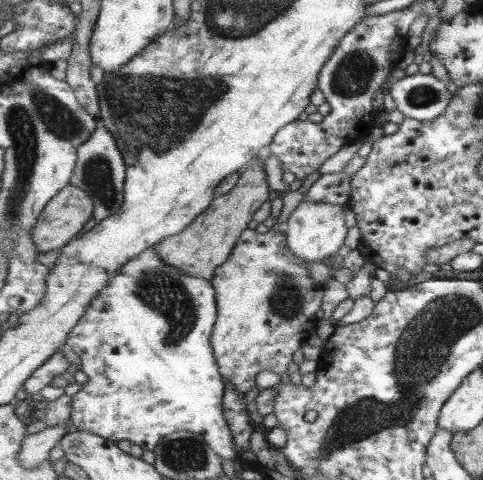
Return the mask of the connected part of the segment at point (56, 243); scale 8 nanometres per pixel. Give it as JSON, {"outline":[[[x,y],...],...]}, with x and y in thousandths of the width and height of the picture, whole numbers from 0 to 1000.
{"outline":[[[149,385],[130,392],[130,398],[97,427],[89,448],[81,452],[81,465],[64,481],[77,525],[91,529],[139,515],[139,508],[147,506],[147,498],[153,498],[172,481],[176,465],[195,454],[195,440],[195,417],[176,396]]]}

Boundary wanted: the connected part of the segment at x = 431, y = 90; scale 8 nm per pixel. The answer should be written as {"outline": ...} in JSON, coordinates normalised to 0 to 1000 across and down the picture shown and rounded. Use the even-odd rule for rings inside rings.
{"outline":[[[890,152],[843,156],[818,171],[807,196],[820,225],[839,242],[863,250],[909,246],[936,215],[934,192],[921,171]]]}

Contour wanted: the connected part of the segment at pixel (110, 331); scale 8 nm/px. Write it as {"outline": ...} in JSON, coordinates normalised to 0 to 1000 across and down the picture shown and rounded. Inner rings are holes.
{"outline":[[[325,515],[304,517],[284,538],[267,542],[263,550],[255,550],[255,558],[246,558],[240,573],[232,573],[222,596],[209,608],[203,608],[182,633],[172,665],[166,667],[159,681],[141,700],[139,715],[164,742],[170,758],[168,771],[182,785],[182,794],[170,802],[170,810],[149,825],[149,877],[155,894],[172,900],[193,900],[213,913],[234,915],[242,923],[265,917],[275,925],[294,929],[298,938],[311,940],[319,940],[327,925],[352,904],[389,896],[410,908],[420,908],[429,925],[435,925],[435,931],[455,952],[497,960],[497,942],[487,929],[474,881],[464,865],[462,831],[468,800],[437,713],[451,667],[451,617],[447,615],[443,592],[424,577],[395,575],[375,563],[366,563],[354,550],[342,550],[321,517]]]}

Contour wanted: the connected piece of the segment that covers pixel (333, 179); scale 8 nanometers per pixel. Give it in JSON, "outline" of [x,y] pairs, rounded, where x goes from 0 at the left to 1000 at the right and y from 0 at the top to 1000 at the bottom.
{"outline":[[[714,358],[675,360],[629,404],[631,421],[718,427],[729,408],[729,371]]]}

